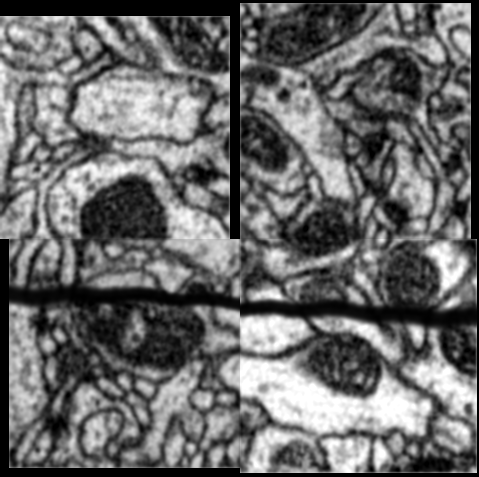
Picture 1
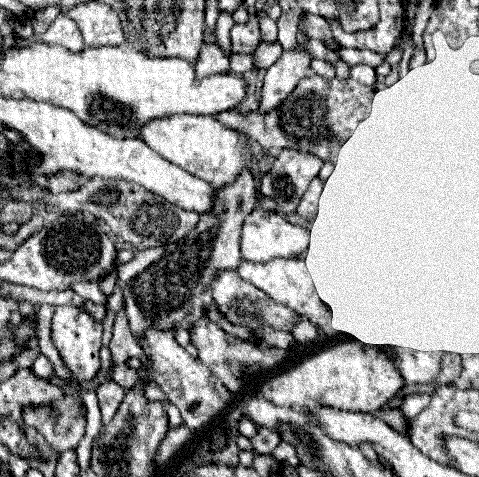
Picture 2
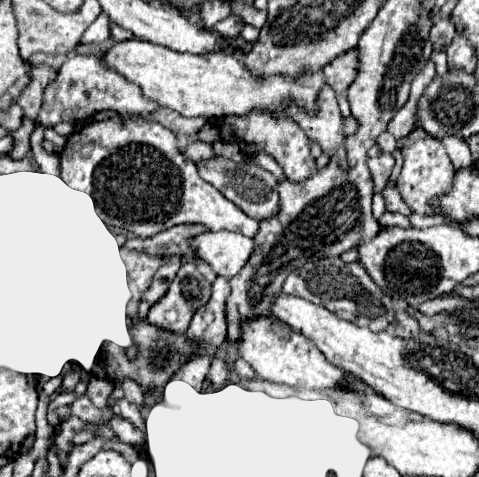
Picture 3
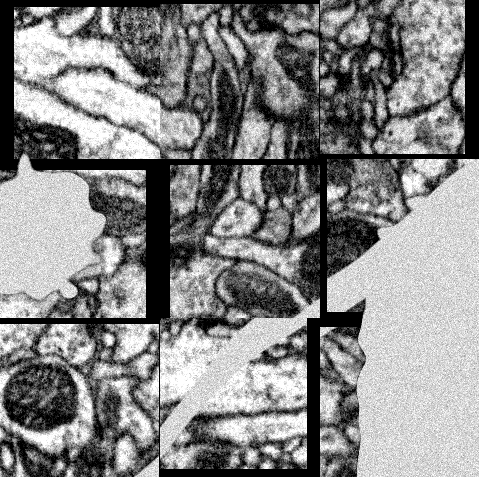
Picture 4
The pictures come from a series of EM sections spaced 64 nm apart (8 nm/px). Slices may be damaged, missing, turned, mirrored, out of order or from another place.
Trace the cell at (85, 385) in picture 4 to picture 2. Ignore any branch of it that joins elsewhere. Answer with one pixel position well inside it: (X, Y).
(63, 427)

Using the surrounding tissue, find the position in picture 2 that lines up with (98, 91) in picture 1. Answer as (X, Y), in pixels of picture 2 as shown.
(386, 381)

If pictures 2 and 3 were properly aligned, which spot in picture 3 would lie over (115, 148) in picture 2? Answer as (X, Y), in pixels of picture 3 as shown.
(353, 359)

